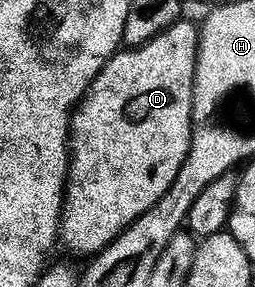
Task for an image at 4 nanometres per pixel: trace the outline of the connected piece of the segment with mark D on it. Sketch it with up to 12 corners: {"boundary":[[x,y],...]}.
{"boundary":[[198,26],[100,68],[57,241],[99,254],[190,151]]}

